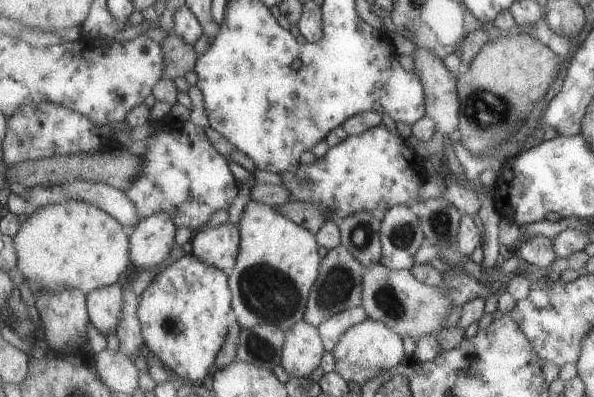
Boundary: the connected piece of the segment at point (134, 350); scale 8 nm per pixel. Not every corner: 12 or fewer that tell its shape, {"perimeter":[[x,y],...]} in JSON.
{"perimeter":[[132,286],[118,328],[120,350],[134,360],[150,354]]}

